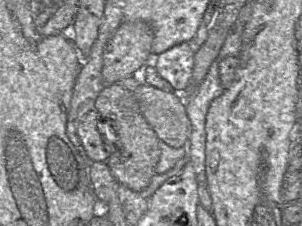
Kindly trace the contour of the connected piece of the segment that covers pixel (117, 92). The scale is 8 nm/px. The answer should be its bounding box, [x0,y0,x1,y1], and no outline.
[94,84,160,191]

